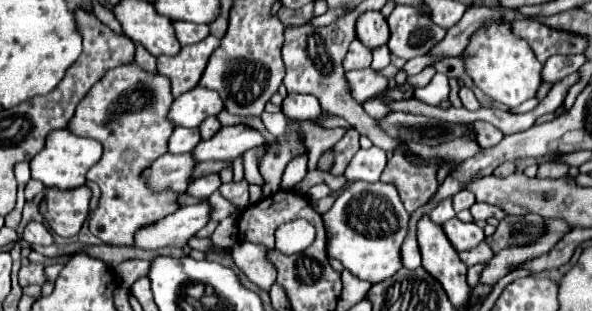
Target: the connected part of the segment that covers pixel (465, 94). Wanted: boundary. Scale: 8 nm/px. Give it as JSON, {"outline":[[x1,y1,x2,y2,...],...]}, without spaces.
{"outline":[[461,87,461,91,459,91,459,99,461,99,461,103,463,103,463,107,465,109,477,109,479,107,479,101,475,99,475,95,473,95,473,91,469,89,469,87]]}

